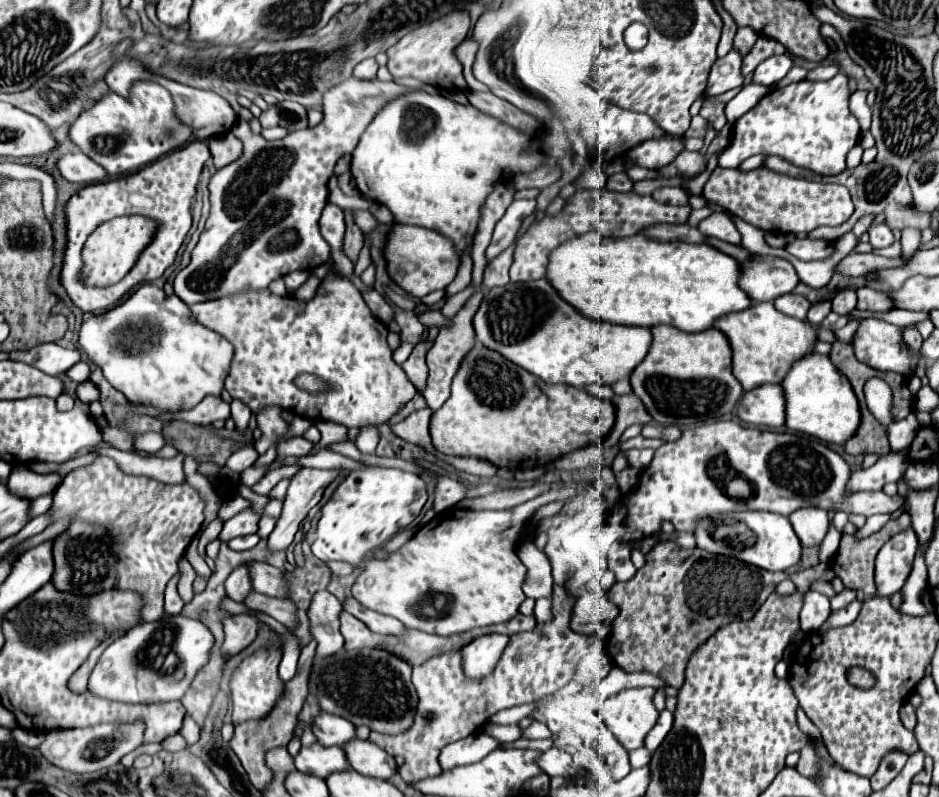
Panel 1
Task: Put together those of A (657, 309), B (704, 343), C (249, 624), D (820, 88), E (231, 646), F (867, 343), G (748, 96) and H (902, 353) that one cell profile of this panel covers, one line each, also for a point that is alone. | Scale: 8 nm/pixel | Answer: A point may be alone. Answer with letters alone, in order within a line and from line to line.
A
B
C E
D
F H
G

